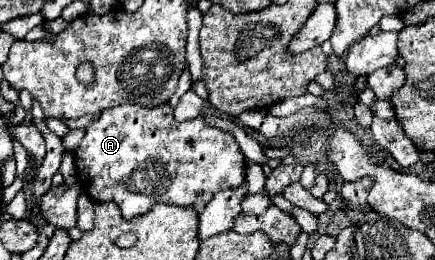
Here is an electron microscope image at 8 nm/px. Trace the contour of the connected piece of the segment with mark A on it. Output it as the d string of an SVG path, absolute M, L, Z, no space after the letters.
M163 103L159 107L121 105L101 111L101 119L87 125L87 133L75 151L77 183L95 201L115 201L123 219L131 219L147 213L151 205L171 203L179 207L193 205L197 213L213 199L217 191L235 189L245 179L245 155L239 149L233 133L209 125L203 117L179 123L173 117L173 109Z

